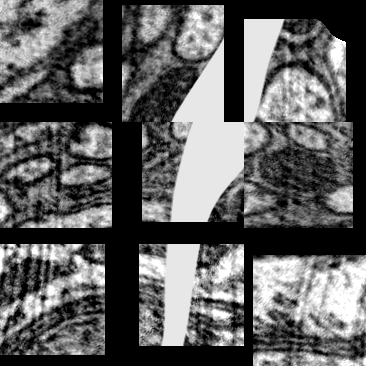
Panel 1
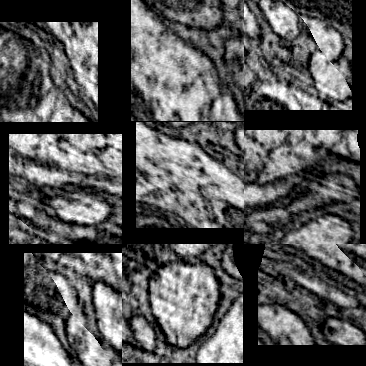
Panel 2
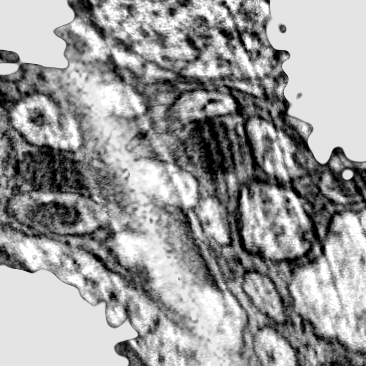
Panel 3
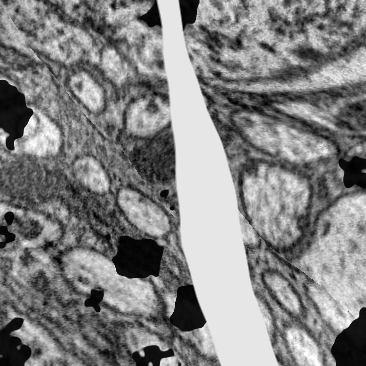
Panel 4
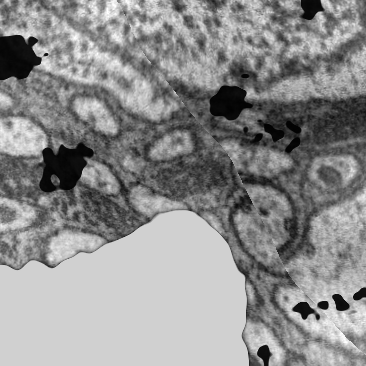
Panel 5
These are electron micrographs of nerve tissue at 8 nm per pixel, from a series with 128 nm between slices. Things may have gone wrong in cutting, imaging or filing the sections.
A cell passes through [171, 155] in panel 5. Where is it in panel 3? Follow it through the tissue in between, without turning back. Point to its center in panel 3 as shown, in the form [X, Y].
[198, 106]

